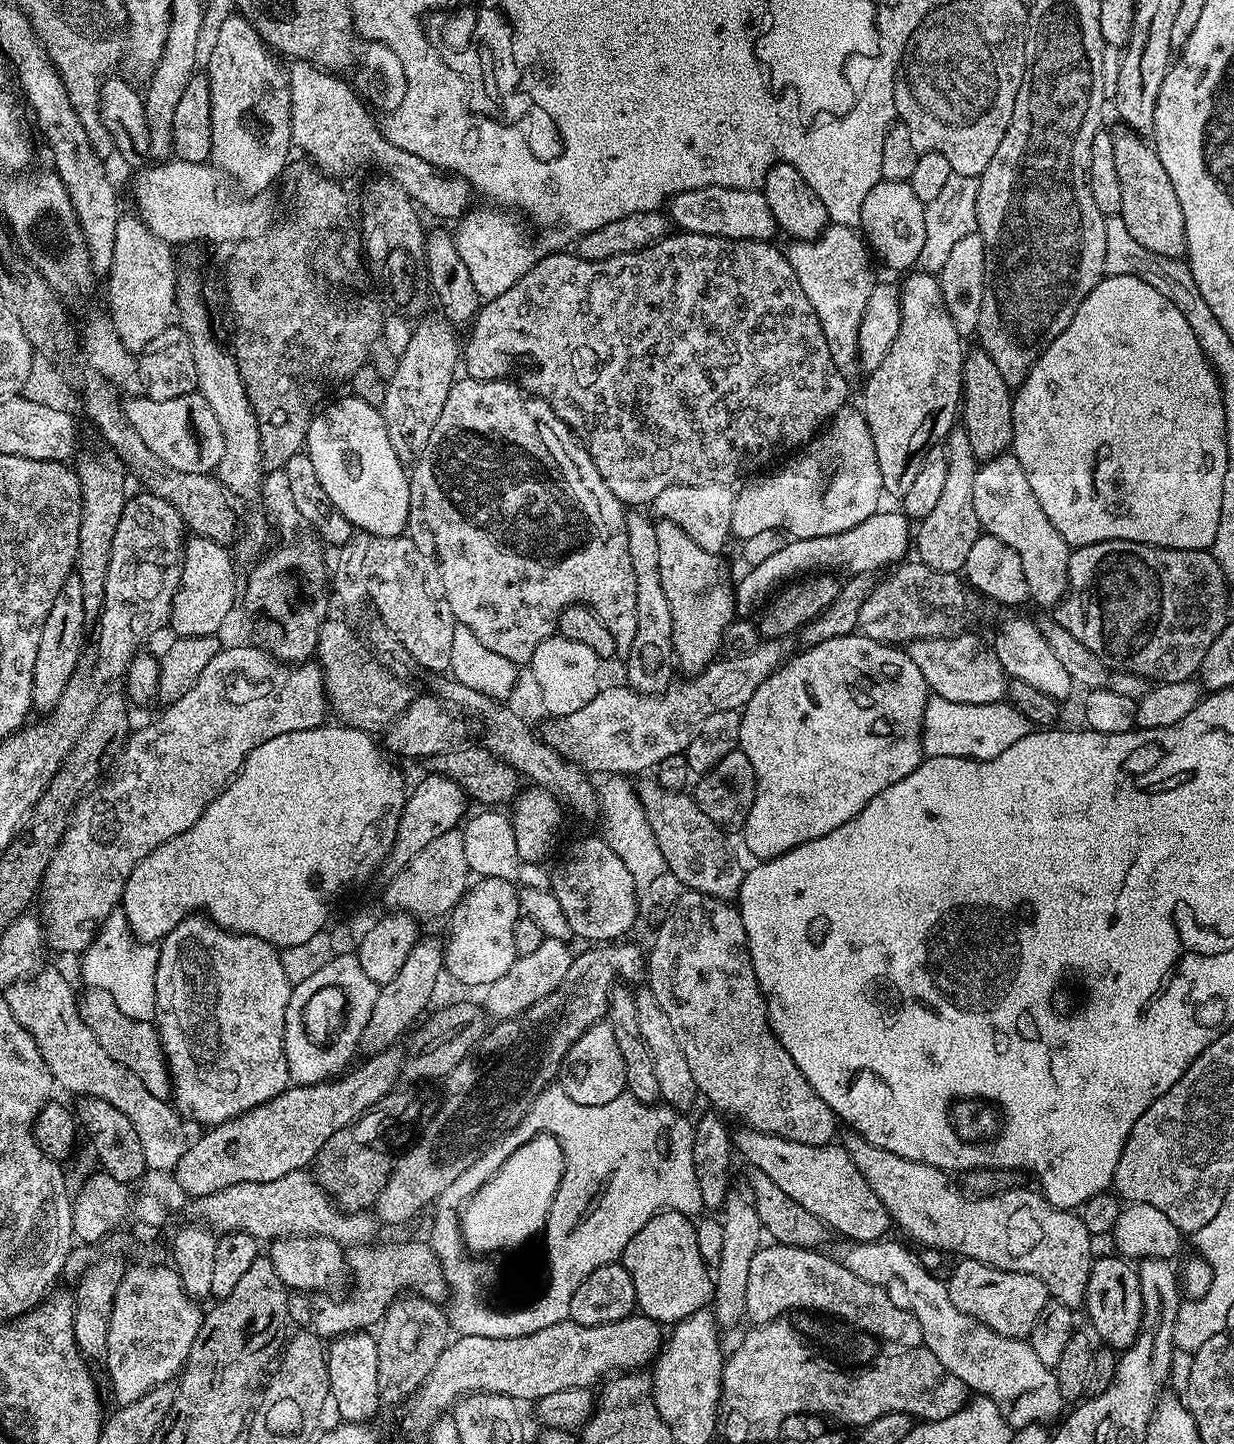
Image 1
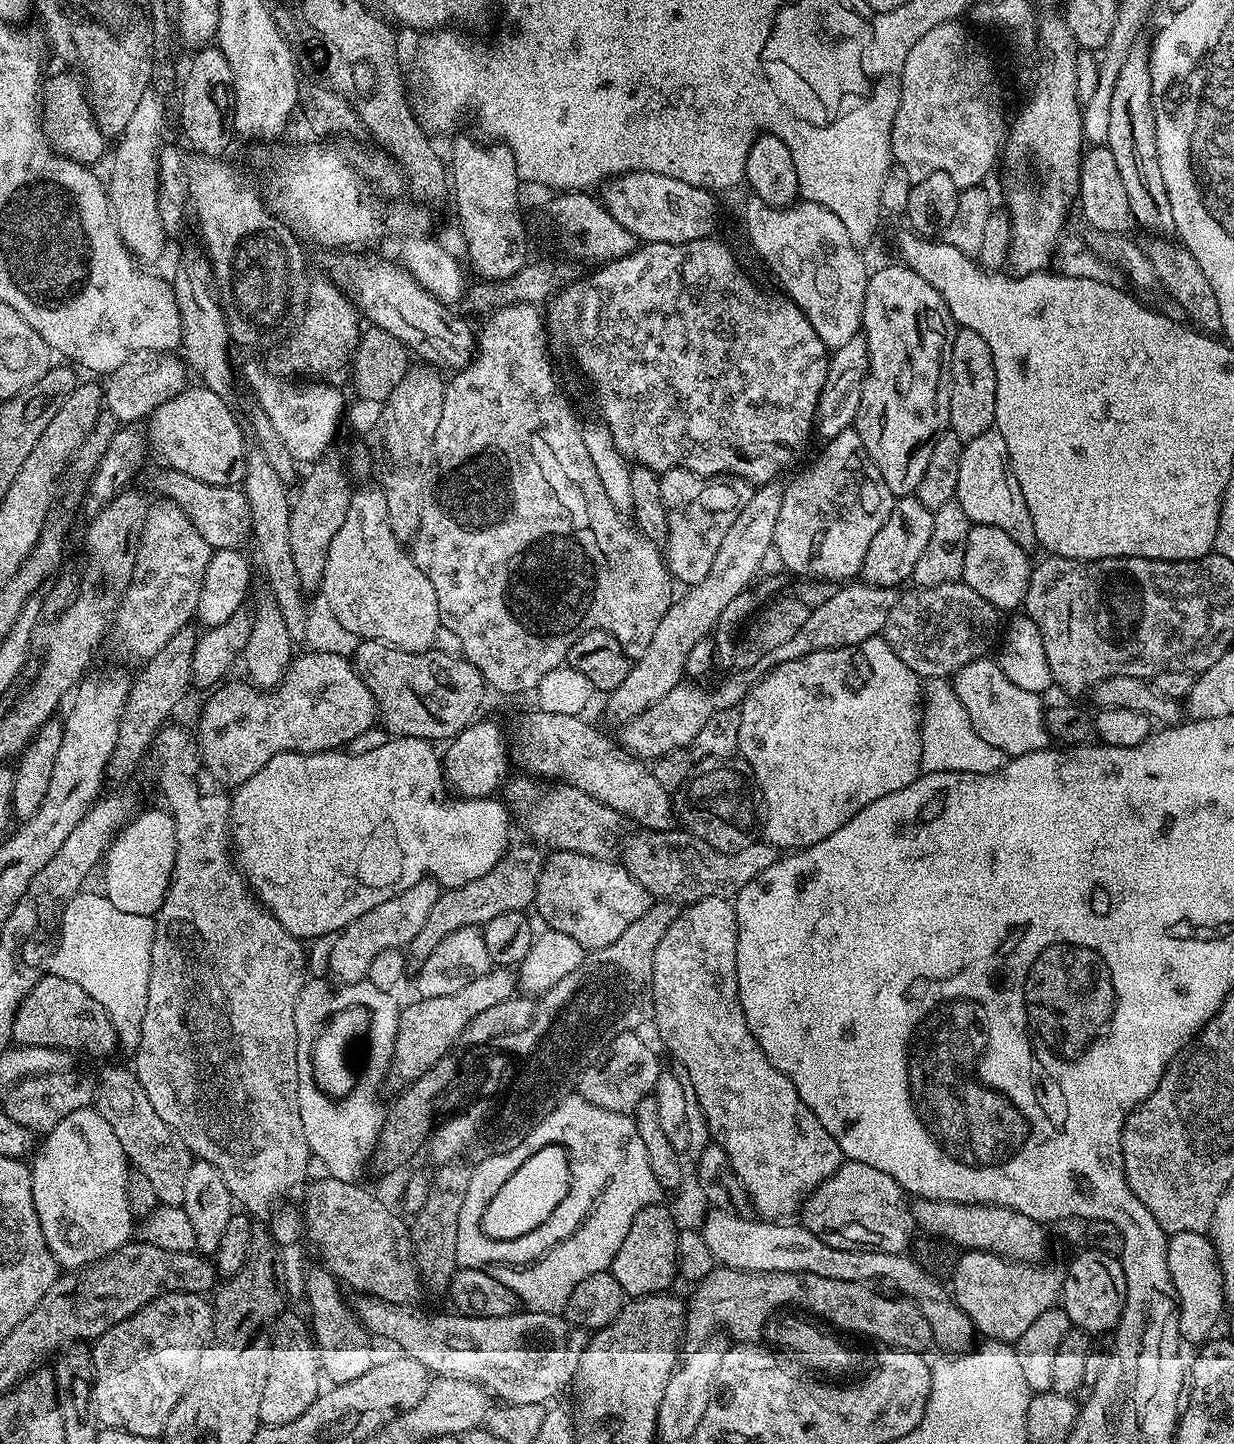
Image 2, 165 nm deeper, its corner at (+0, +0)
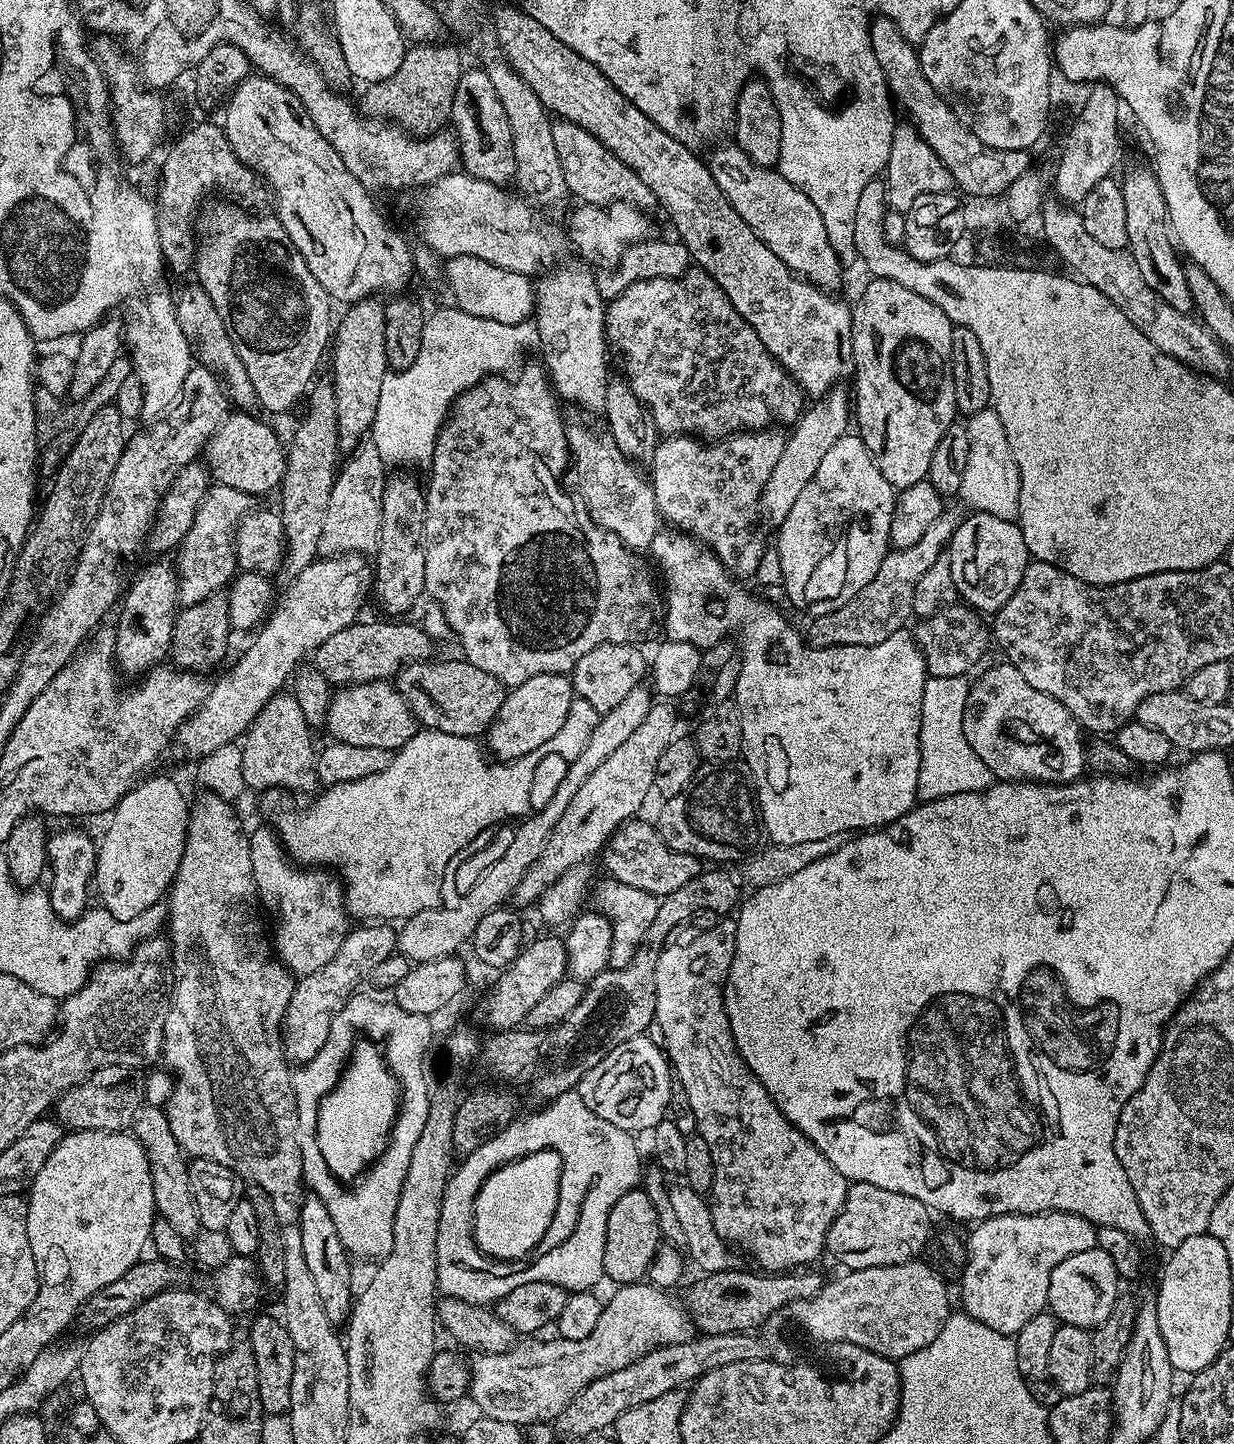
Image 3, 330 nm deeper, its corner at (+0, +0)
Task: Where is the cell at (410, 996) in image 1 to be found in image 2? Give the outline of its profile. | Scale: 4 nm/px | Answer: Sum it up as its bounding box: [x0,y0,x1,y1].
[412,843,545,966]

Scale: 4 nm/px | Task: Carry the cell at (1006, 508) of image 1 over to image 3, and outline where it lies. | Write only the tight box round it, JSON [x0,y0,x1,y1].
[959,406,1020,520]

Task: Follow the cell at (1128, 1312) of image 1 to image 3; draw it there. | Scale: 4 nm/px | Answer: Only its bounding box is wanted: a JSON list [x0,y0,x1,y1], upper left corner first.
[1048,1247,1121,1330]

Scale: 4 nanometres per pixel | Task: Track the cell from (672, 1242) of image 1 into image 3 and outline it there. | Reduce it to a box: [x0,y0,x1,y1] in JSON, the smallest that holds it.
[602,1187,662,1286]

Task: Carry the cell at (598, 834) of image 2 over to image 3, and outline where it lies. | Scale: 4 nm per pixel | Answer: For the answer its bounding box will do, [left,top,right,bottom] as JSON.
[602,819,701,898]

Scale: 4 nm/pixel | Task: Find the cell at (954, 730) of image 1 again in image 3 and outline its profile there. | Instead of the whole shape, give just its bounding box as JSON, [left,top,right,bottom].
[917,675,994,801]

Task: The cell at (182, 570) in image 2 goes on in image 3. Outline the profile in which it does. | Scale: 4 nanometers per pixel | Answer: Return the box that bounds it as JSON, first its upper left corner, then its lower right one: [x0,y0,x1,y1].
[175,482,254,605]

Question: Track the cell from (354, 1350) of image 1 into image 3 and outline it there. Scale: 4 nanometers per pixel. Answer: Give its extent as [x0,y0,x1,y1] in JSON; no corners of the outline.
[300,1194,354,1325]

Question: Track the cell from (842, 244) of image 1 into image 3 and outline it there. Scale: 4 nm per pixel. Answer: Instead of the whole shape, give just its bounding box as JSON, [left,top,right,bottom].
[706,142,840,290]

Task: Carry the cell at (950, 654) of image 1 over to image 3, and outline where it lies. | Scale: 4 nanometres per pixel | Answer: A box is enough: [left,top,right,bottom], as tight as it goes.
[962,662,1086,784]

